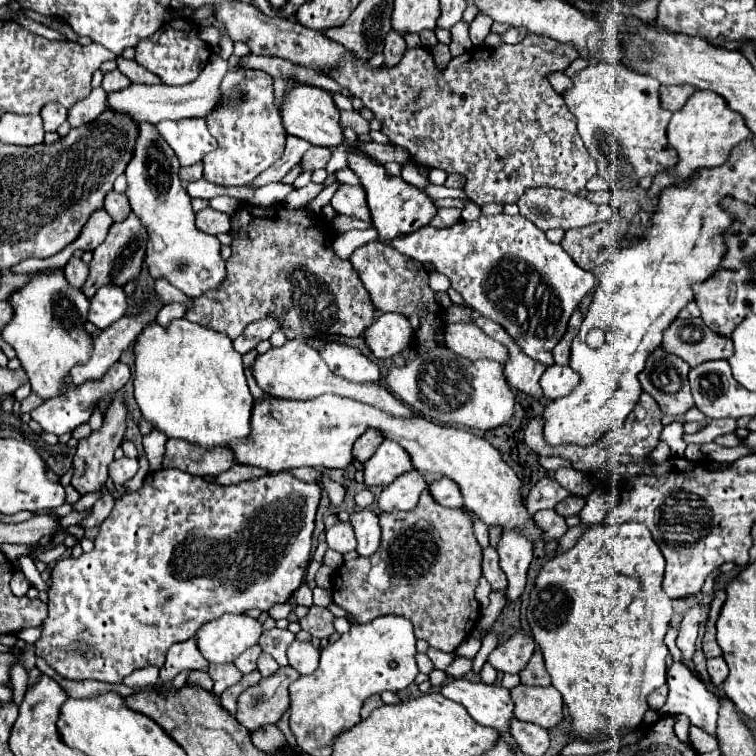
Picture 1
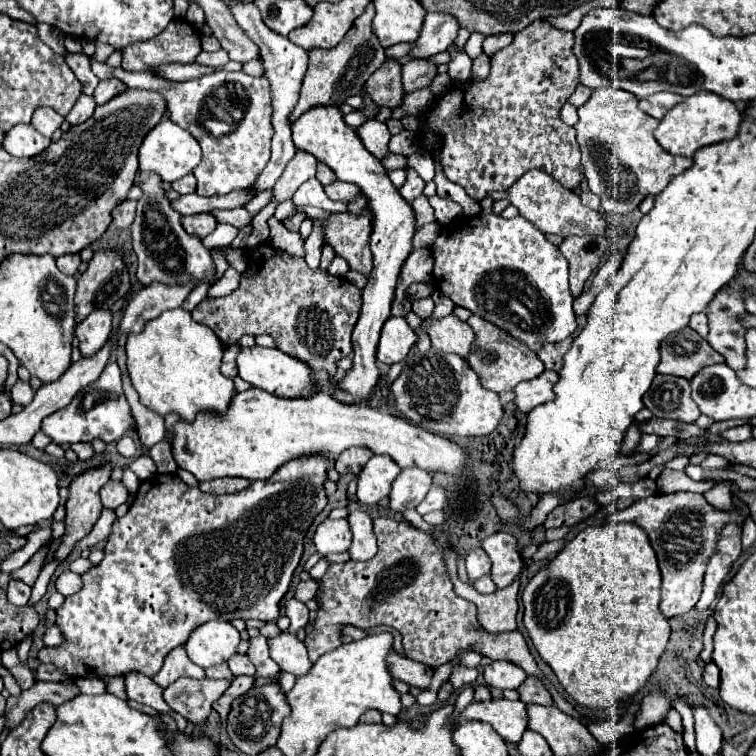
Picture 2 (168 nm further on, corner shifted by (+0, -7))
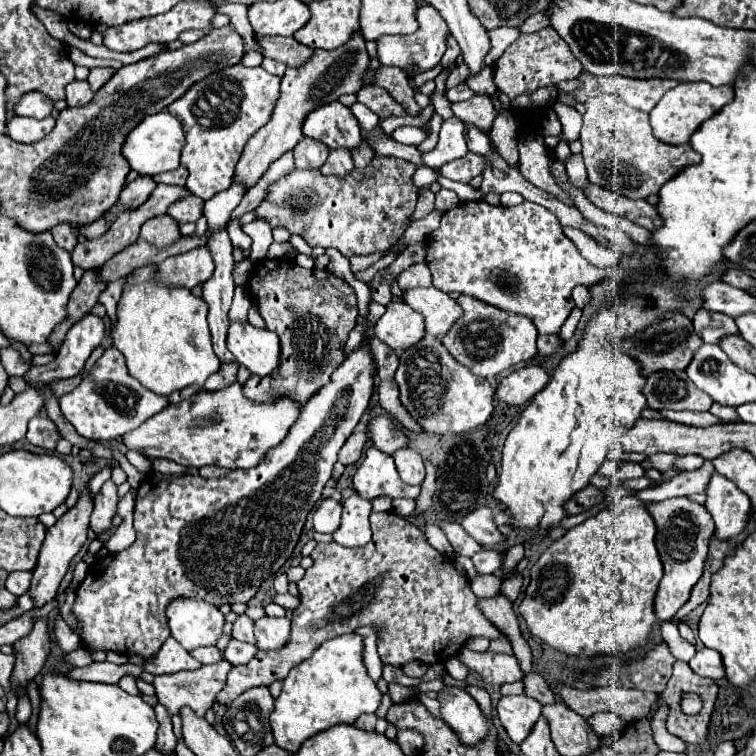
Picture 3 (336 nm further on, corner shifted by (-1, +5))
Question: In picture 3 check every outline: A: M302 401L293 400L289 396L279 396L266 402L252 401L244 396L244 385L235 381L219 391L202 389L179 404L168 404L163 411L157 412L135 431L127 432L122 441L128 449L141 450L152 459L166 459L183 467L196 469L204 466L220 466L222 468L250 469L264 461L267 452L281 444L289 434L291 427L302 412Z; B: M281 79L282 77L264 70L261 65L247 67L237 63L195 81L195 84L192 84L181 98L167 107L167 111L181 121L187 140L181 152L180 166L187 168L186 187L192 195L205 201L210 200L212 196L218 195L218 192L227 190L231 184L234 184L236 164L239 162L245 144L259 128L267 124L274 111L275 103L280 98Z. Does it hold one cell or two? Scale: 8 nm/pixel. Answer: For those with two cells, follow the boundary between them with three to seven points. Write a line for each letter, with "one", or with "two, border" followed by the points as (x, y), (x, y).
A: one
B: one

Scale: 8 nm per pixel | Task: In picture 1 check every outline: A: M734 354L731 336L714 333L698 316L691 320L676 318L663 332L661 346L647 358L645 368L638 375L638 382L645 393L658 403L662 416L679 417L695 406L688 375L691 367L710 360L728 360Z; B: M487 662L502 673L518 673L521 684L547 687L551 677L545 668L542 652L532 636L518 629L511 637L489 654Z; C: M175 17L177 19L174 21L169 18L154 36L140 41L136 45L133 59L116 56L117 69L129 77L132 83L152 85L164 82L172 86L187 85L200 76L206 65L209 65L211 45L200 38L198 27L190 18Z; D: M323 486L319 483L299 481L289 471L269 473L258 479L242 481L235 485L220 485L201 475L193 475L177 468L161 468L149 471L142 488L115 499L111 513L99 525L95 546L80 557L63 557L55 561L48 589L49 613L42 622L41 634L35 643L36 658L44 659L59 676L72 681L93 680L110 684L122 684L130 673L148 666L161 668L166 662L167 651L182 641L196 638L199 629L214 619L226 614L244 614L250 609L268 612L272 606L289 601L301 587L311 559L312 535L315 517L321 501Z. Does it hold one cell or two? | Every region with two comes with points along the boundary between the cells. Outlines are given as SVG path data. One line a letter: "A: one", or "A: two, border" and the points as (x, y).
A: two, border (661, 345), (665, 350), (677, 354), (690, 368)
B: two, border (537, 646), (528, 660), (519, 673)
C: two, border (133, 59), (151, 71), (161, 81)
D: one

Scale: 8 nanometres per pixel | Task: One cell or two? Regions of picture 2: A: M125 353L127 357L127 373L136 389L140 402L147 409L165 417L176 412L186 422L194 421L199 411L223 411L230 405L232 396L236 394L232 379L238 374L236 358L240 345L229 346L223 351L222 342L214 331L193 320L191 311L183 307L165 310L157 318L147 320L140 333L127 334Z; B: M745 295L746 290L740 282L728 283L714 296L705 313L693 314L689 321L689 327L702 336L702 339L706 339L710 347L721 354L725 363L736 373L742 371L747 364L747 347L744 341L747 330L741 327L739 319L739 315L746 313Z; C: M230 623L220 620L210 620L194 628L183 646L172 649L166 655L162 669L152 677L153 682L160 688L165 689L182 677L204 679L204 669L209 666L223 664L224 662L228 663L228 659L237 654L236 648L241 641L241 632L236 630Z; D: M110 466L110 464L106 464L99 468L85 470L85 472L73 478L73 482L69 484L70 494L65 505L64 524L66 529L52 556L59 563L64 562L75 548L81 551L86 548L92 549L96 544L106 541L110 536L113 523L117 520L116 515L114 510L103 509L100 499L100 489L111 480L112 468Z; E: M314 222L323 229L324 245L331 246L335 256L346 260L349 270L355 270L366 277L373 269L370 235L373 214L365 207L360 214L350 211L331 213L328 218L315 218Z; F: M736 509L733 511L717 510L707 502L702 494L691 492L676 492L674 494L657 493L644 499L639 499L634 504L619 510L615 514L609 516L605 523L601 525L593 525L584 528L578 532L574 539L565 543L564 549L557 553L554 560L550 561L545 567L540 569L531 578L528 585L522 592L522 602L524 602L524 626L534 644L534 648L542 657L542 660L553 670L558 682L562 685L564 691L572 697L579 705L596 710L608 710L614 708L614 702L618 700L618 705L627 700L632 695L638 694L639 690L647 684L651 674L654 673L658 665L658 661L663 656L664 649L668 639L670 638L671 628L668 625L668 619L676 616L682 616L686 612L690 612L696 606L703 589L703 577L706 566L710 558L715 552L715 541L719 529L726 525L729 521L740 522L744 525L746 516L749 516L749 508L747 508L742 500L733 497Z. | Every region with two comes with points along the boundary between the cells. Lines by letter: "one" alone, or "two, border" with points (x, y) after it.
A: two, border (223, 351), (219, 371), (231, 379)
B: two, border (706, 312), (709, 327), (706, 338)
C: two, border (184, 645), (185, 654), (203, 669)
D: two, border (103, 509), (89, 531), (74, 545), (75, 547)
E: one
F: two, border (606, 522), (637, 523), (646, 533), (660, 572), (658, 605), (667, 619)

